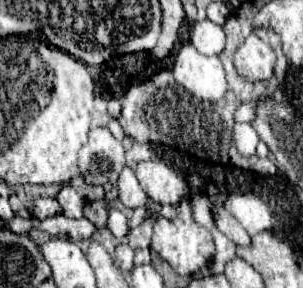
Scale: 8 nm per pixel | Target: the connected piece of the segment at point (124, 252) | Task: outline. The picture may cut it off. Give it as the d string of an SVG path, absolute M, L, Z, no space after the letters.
M118 244L118 246L116 246L116 262L118 262L120 268L132 270L132 268L134 268L132 258L134 258L134 250L128 248L128 244Z

